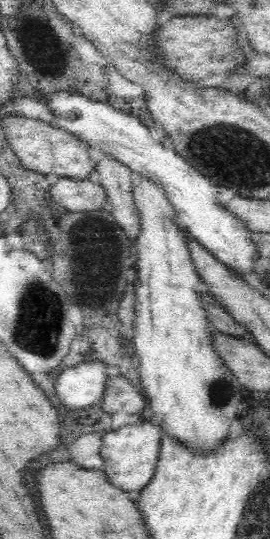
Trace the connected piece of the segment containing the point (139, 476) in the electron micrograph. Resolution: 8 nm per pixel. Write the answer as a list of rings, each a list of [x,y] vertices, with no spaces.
[[[151,422],[104,431],[103,437],[101,437],[101,445],[99,445],[99,455],[101,462],[103,462],[101,470],[105,472],[105,476],[107,476],[111,485],[127,492],[127,495],[135,500],[138,493],[153,477],[159,457],[161,436],[161,428],[152,425]]]

